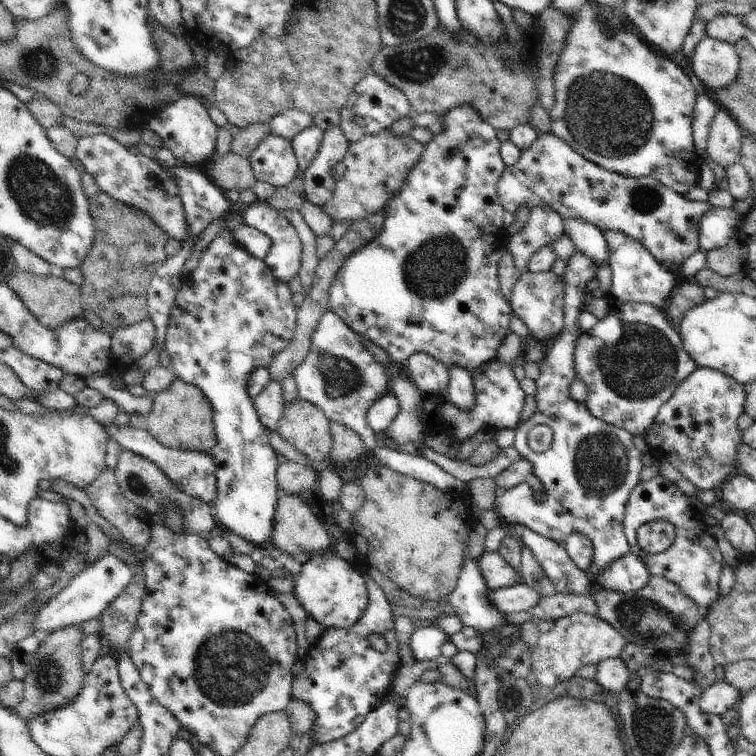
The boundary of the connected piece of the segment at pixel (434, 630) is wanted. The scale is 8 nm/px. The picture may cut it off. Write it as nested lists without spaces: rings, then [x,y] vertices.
[[[431,625],[429,627],[416,628],[409,641],[414,660],[440,659],[442,645],[447,639],[449,639],[449,636],[438,626]]]

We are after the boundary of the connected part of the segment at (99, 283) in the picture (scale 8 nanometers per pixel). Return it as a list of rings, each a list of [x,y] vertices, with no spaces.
[[[99,192],[93,196],[90,201],[90,214],[94,218],[94,228],[96,228],[96,238],[85,262],[79,266],[78,270],[84,275],[81,283],[81,298],[98,318],[102,319],[105,328],[124,328],[124,326],[135,325],[144,320],[150,319],[148,308],[147,292],[152,277],[158,268],[168,260],[164,252],[164,246],[168,242],[168,234],[160,230],[159,226],[150,220],[148,214],[142,210],[136,210],[132,206],[126,206],[118,202],[116,198]]]

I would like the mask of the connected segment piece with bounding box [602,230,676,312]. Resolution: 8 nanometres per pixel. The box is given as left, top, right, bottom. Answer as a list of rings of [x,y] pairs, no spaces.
[[[614,230],[602,231],[602,236],[608,242],[610,258],[608,258],[609,267],[611,268],[611,289],[610,294],[614,295],[620,302],[637,302],[650,304],[658,310],[664,311],[667,302],[672,296],[672,291],[676,286],[676,278],[672,272],[668,272],[650,252],[642,246],[640,242],[631,239]]]

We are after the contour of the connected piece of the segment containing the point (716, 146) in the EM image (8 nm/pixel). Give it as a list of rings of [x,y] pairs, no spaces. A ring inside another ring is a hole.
[[[720,107],[710,124],[705,154],[726,169],[738,162],[744,135],[736,118]]]

